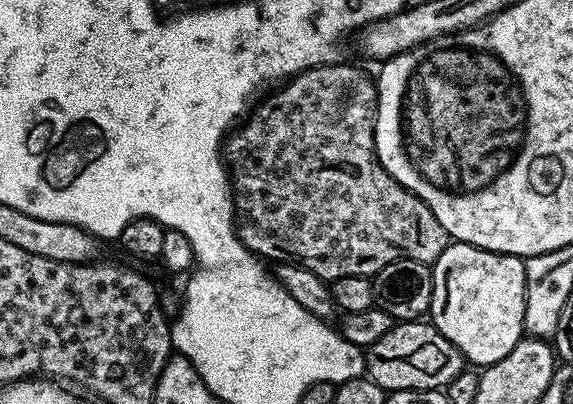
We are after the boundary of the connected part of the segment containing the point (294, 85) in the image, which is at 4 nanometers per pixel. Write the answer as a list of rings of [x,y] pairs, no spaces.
[[[348,62],[325,64],[321,68],[308,68],[298,76],[284,81],[277,91],[272,93],[274,96],[270,100],[262,99],[223,145],[223,159],[233,189],[237,237],[245,243],[246,248],[254,256],[264,258],[266,261],[273,260],[272,262],[277,264],[300,264],[301,267],[311,270],[311,274],[327,282],[348,276],[372,278],[379,270],[383,270],[383,266],[396,260],[414,260],[430,266],[434,264],[439,254],[443,254],[443,250],[451,242],[451,237],[447,234],[447,230],[443,230],[443,226],[439,226],[439,218],[431,214],[429,207],[418,196],[399,186],[399,182],[395,182],[395,178],[391,178],[391,174],[387,174],[387,170],[383,170],[383,166],[377,160],[377,153],[373,151],[373,123],[377,117],[377,85],[374,77],[352,68]]]

